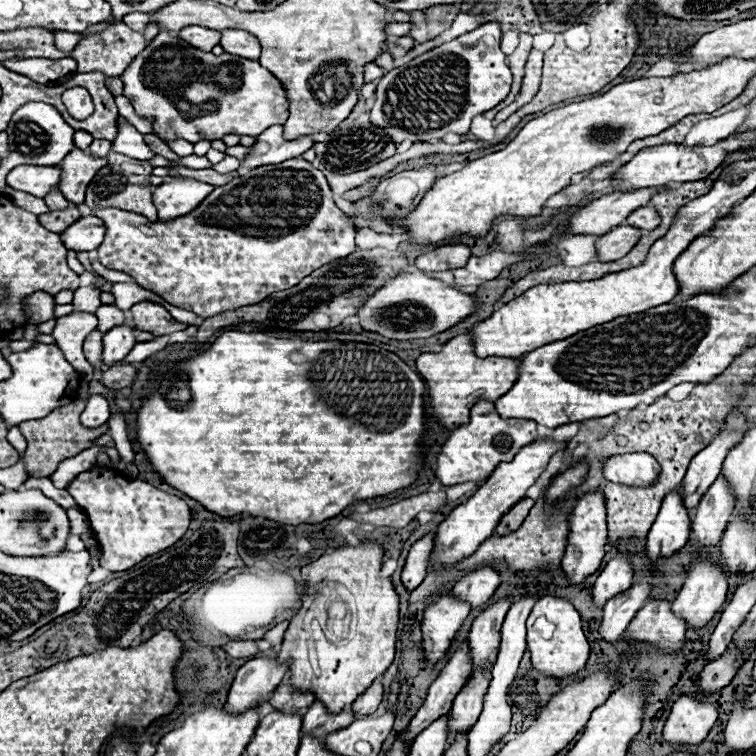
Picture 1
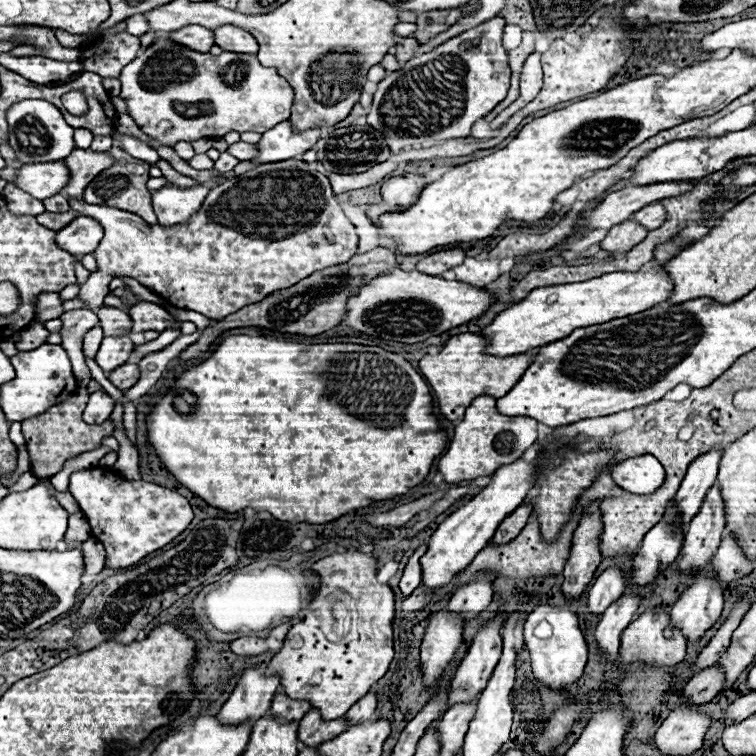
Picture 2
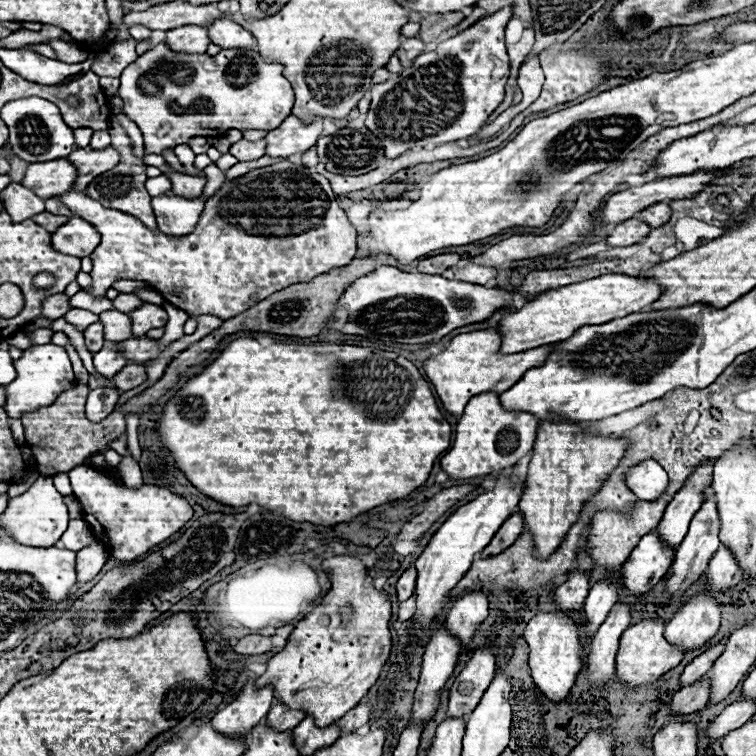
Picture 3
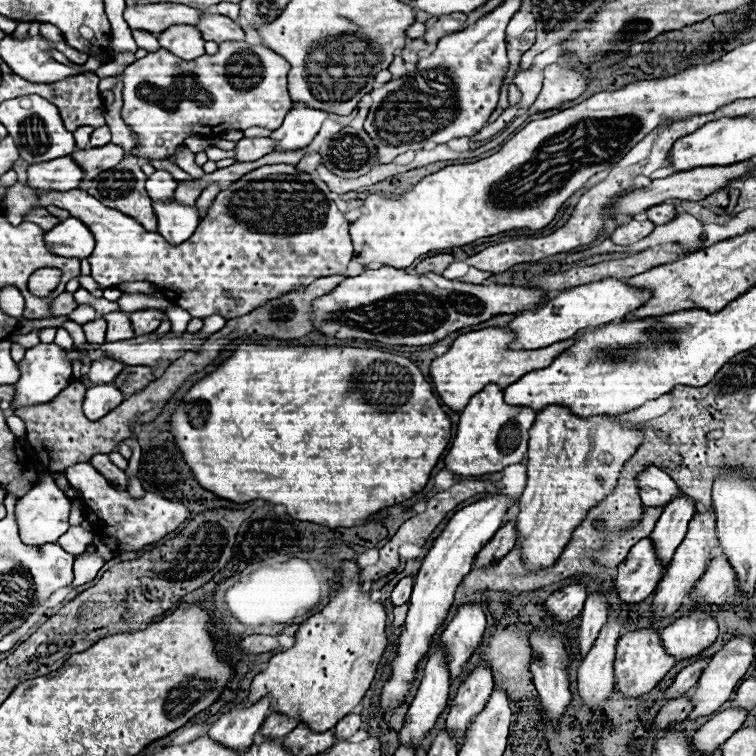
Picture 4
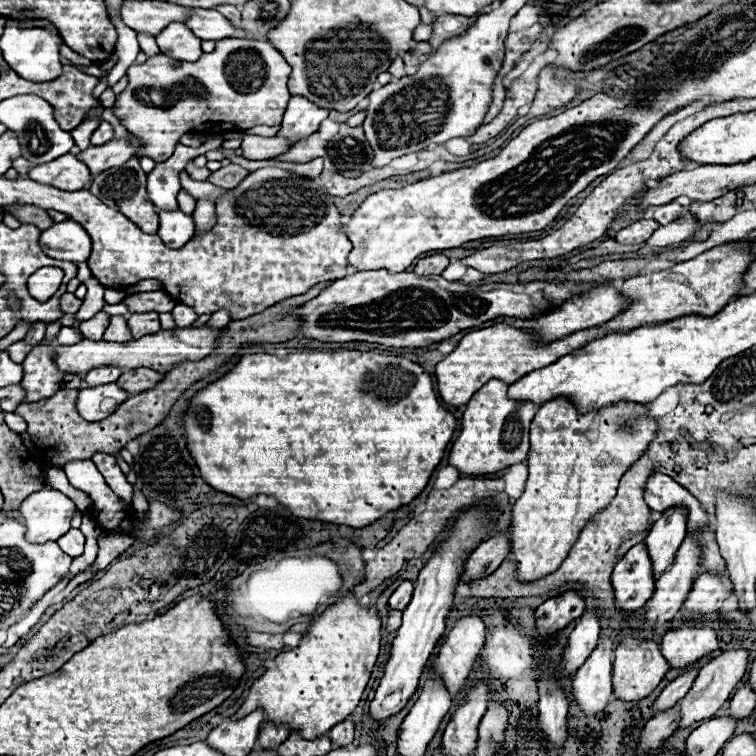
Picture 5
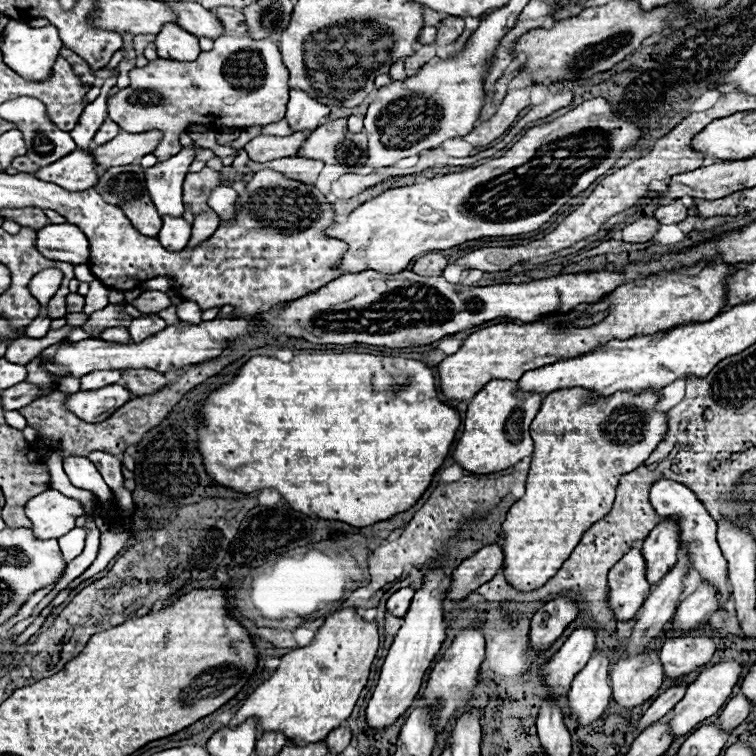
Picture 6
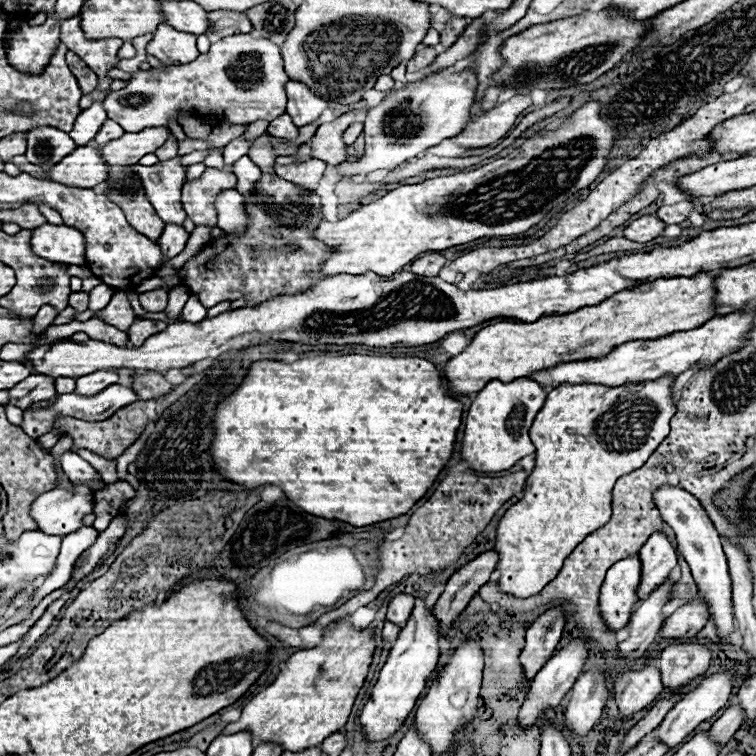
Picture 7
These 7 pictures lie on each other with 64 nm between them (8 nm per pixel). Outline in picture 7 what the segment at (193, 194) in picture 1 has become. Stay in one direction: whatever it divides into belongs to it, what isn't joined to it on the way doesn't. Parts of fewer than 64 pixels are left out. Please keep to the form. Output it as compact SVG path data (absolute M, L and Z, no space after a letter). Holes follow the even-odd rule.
M166 224L162 236L158 238L158 244L160 244L162 252L172 258L172 256L178 256L184 250L188 236L190 234L180 224Z

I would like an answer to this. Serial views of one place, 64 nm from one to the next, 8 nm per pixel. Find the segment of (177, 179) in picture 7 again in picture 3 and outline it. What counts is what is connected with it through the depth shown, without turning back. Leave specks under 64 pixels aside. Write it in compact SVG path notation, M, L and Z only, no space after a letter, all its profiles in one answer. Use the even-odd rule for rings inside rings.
M160 174L158 178L148 178L146 180L146 190L150 192L150 196L160 196L160 192L166 192L168 188L172 188L172 182L164 176L164 174Z

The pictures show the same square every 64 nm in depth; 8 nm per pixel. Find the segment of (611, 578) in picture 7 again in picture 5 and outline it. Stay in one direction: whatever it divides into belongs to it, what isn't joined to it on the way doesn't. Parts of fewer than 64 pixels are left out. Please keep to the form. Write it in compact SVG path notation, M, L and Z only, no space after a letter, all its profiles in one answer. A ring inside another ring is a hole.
M646 544L632 546L612 572L616 606L624 612L634 612L644 606L654 592L654 568Z

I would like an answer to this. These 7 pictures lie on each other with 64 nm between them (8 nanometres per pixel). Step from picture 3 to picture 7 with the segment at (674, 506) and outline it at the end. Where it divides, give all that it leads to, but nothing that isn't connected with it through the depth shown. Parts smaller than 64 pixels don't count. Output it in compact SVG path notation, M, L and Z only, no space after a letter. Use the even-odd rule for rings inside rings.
M654 532L646 544L640 548L640 562L642 562L642 582L638 588L638 596L640 600L644 600L644 596L648 596L648 592L652 592L652 588L656 588L656 584L662 584L670 572L676 566L676 546L668 540L668 536L664 532Z

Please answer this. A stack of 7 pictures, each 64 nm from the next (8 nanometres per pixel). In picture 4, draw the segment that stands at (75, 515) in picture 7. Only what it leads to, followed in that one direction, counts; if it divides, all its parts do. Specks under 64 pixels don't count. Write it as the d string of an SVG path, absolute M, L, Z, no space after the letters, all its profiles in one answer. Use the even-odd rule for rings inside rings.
M40 474L36 486L28 494L16 500L14 518L20 530L20 540L30 546L56 542L68 530L68 514L70 514L70 498L56 486L50 474Z

